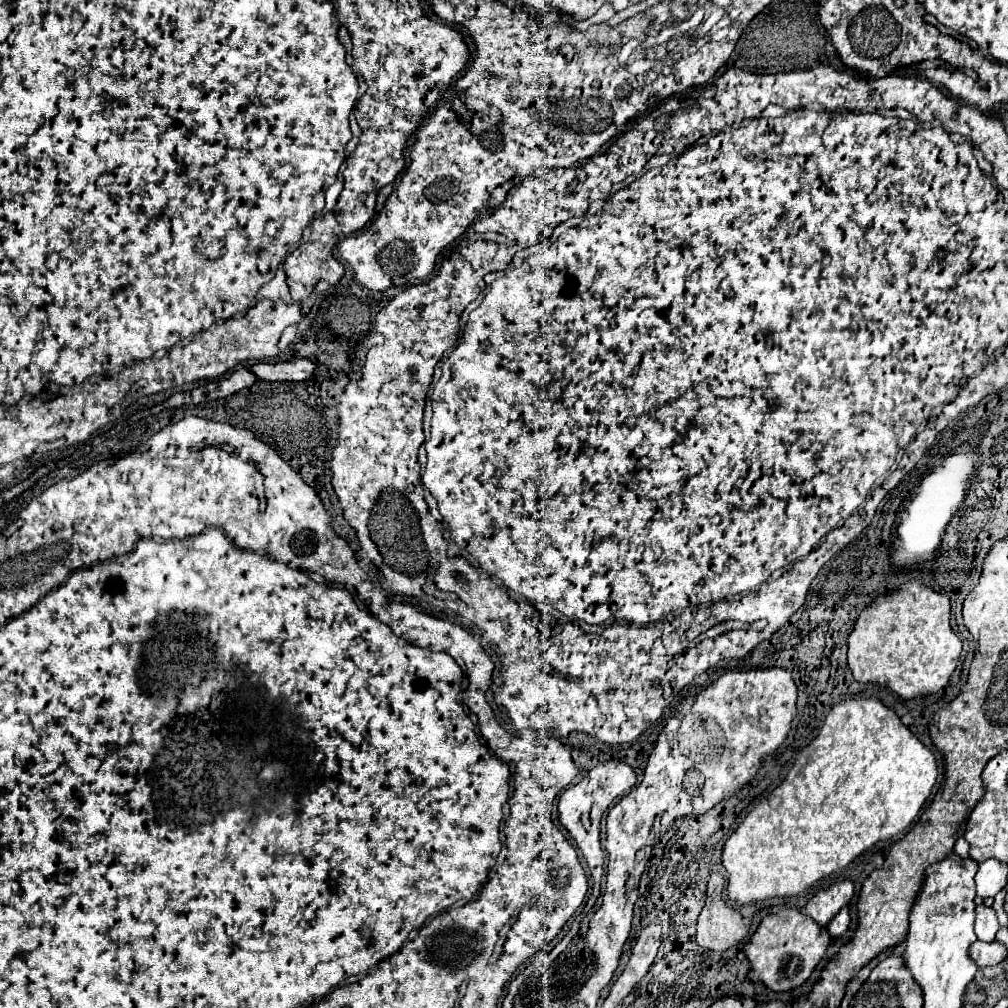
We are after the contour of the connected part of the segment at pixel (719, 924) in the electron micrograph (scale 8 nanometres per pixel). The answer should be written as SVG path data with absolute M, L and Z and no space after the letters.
M710 873L706 905L696 923L696 943L710 951L726 951L738 947L748 937L748 927L740 911L728 907L722 901L724 877Z

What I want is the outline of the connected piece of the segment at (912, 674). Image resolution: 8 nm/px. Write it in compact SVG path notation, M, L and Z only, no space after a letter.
M908 581L896 587L890 595L876 597L856 619L852 633L848 635L848 667L856 681L880 683L902 699L914 699L918 695L930 695L948 685L962 651L962 641L950 629L950 599L944 593L934 591L920 581Z

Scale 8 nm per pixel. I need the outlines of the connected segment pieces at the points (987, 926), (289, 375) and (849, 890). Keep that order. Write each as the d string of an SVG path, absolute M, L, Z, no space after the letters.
M978 905L976 907L976 937L980 941L994 941L998 929L1000 925L998 925L996 911L992 907Z
M310 359L256 363L250 371L262 381L306 381L314 371L314 363Z
M836 881L830 887L818 891L808 903L806 903L806 913L818 923L826 925L844 905L850 903L854 895L854 885L852 881Z

